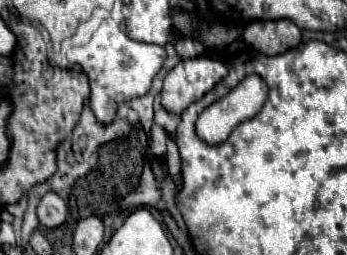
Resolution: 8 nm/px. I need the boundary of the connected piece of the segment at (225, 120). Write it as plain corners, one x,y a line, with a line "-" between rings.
257,74
243,78
227,96
203,110
197,120
197,136
209,144
225,142
237,124
253,118
261,110
265,96
267,86

